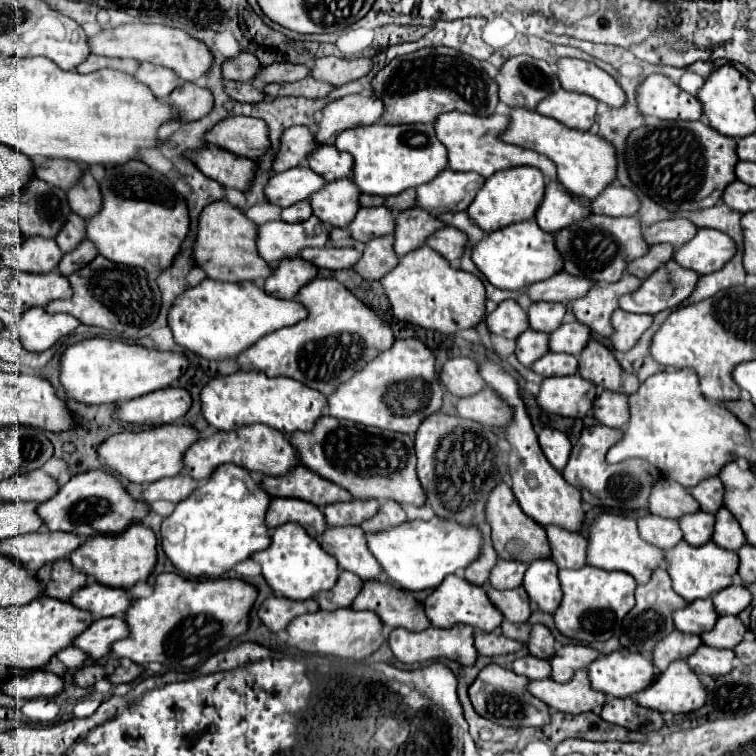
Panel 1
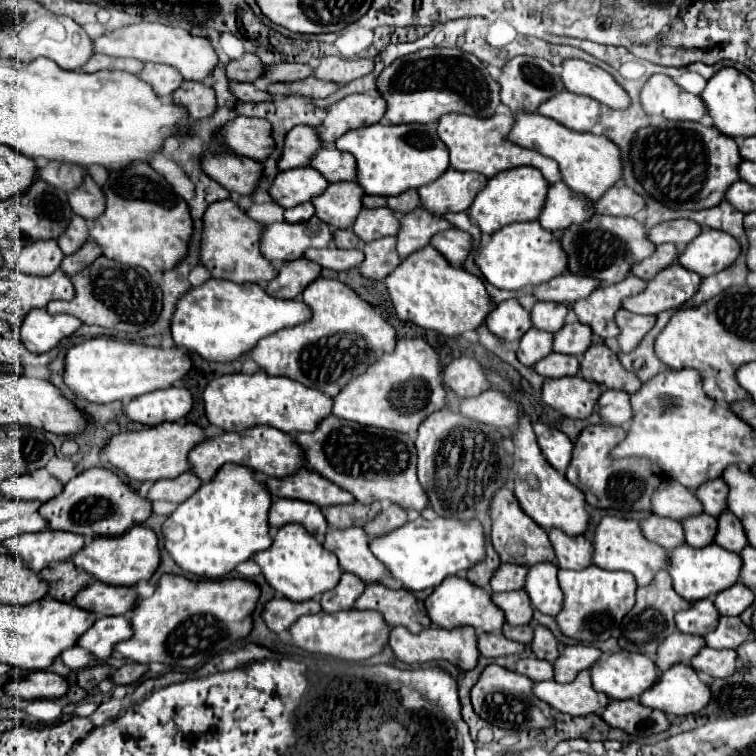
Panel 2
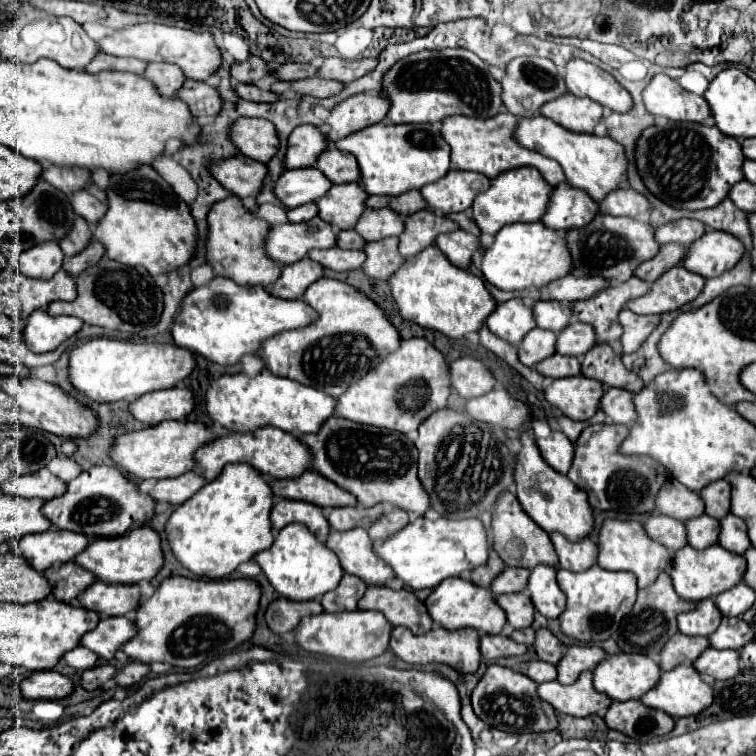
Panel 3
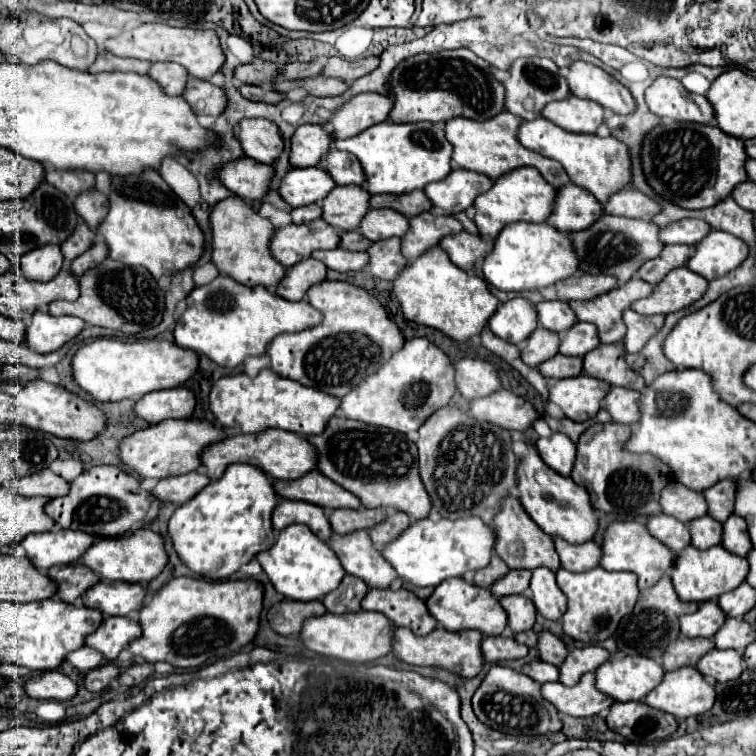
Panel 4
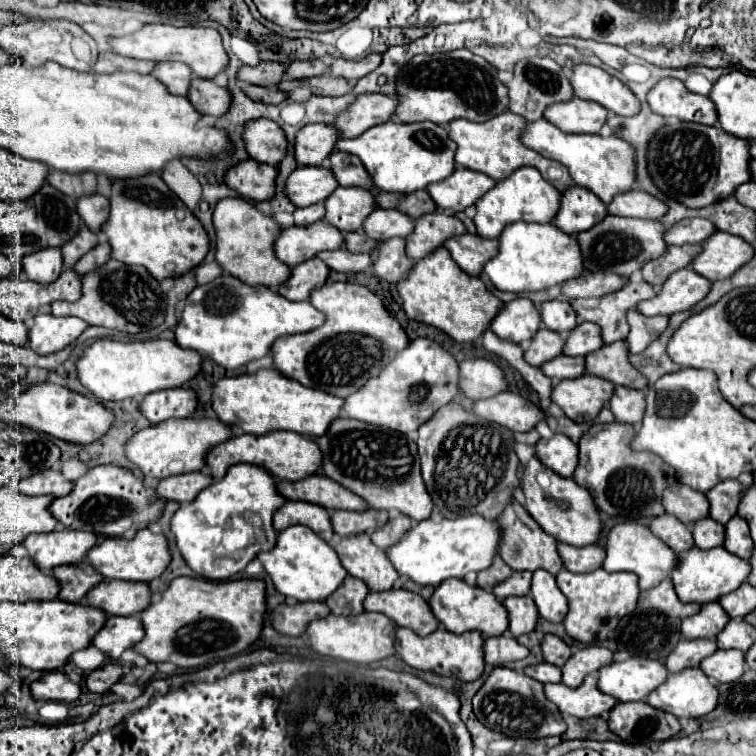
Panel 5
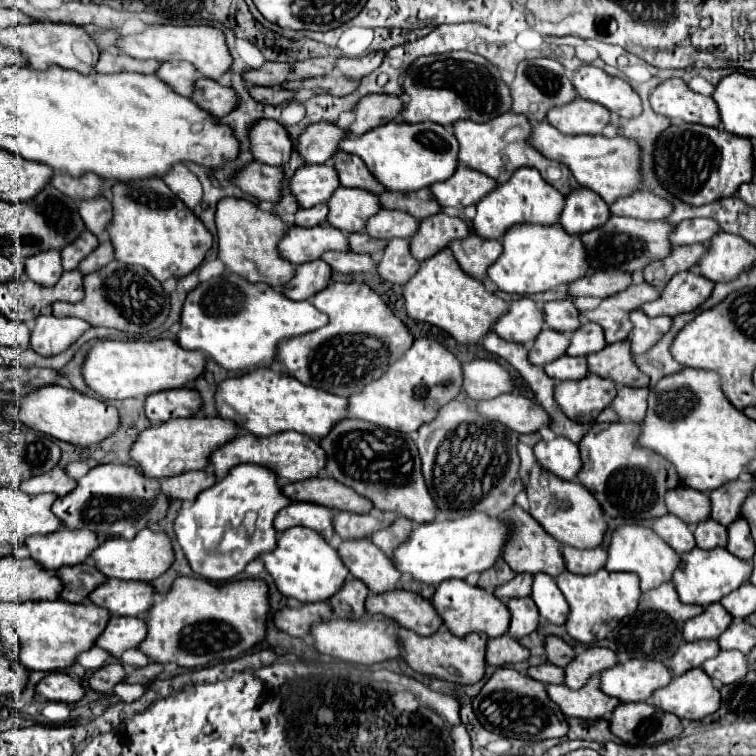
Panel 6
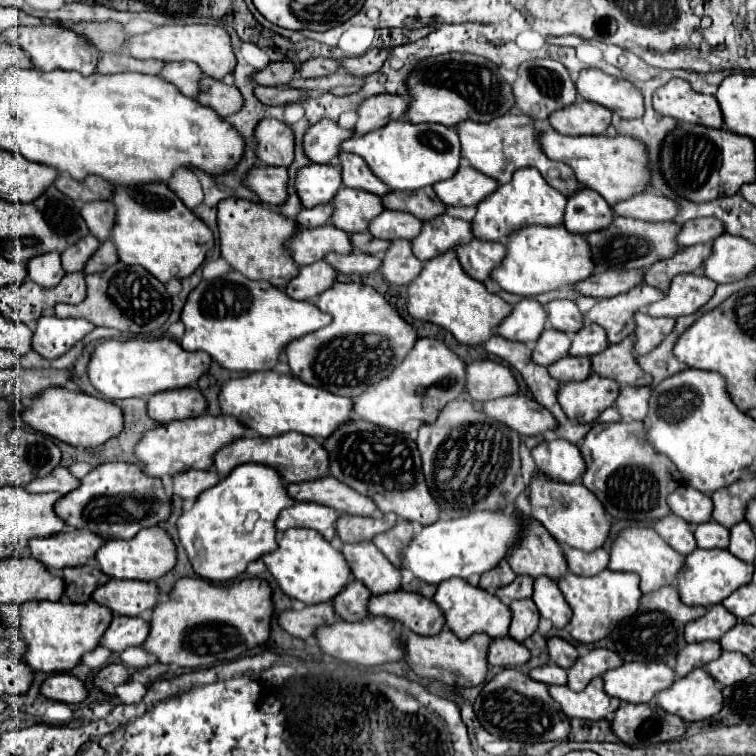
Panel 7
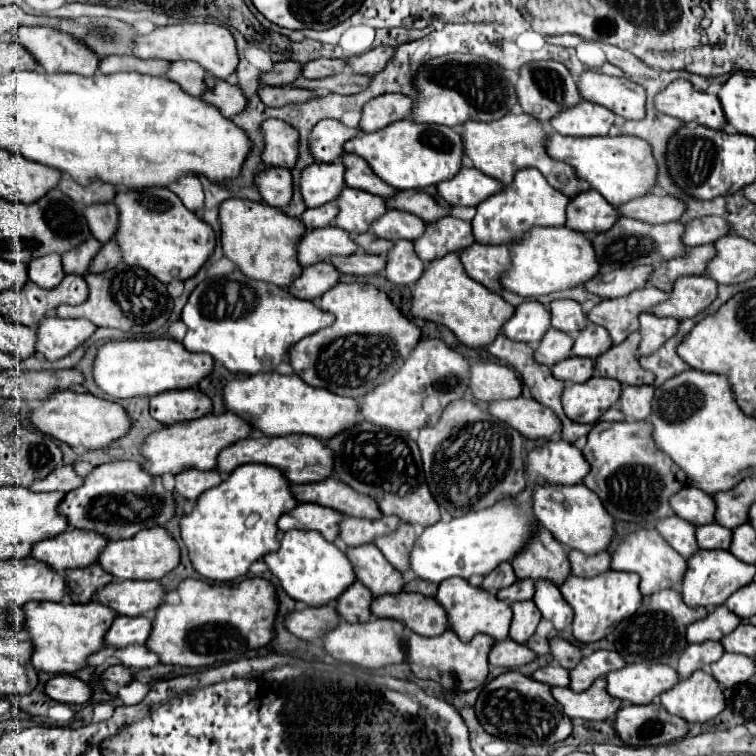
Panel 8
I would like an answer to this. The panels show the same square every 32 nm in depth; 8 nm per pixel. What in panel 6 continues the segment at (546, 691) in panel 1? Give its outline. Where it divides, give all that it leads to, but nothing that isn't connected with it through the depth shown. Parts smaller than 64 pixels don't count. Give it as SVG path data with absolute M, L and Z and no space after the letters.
M592 676L588 684L580 690L570 690L564 684L552 684L546 688L548 696L560 706L566 716L574 718L608 718L620 700L606 696L600 690L600 676Z

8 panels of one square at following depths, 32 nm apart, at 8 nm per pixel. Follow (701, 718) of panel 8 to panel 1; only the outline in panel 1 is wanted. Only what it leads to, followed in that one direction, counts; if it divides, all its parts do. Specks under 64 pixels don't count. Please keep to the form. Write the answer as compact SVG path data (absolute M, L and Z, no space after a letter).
M676 660L668 666L668 670L658 674L648 690L638 692L634 700L652 710L688 714L706 704L708 692L692 668L688 668L684 660Z

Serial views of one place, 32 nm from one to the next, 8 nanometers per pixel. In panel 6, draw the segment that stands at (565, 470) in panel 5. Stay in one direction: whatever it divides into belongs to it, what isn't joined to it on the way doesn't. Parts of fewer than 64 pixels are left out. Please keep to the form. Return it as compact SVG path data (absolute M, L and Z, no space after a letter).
M558 436L550 442L540 440L534 446L534 456L542 470L546 470L562 480L576 480L576 476L582 468L578 446L562 436Z

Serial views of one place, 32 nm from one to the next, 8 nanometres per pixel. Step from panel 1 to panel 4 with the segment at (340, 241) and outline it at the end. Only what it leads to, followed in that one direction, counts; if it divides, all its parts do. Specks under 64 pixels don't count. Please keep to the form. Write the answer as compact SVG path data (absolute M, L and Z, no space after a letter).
M342 232L342 248L346 248L346 250L350 250L350 252L364 252L364 250L368 250L370 246L372 246L372 240L366 240L360 232Z

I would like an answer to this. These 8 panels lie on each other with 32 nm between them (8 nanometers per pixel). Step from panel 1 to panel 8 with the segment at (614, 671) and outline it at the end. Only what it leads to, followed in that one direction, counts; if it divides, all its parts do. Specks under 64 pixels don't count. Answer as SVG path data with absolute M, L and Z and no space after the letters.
M628 664L622 670L610 672L606 676L608 680L608 694L620 700L630 700L632 704L650 704L654 702L662 692L668 688L674 688L678 684L678 672L666 664Z

